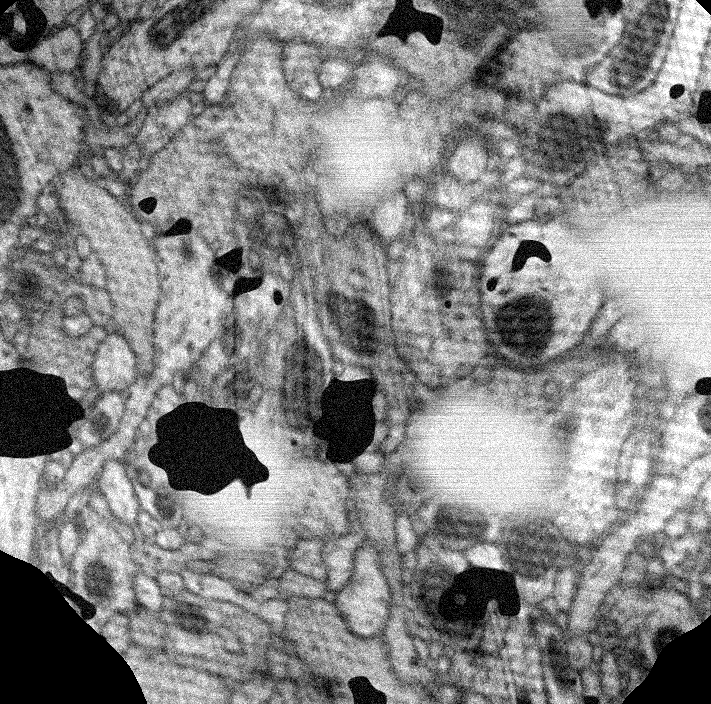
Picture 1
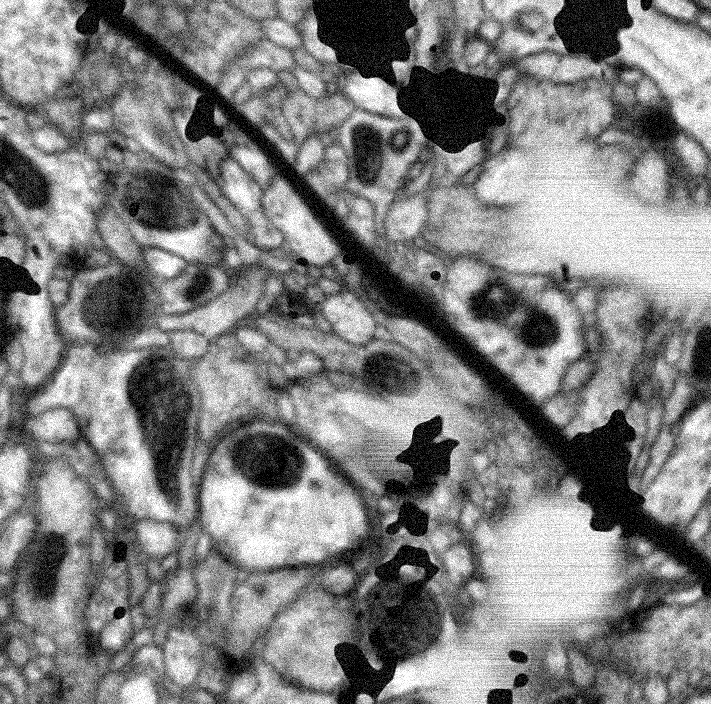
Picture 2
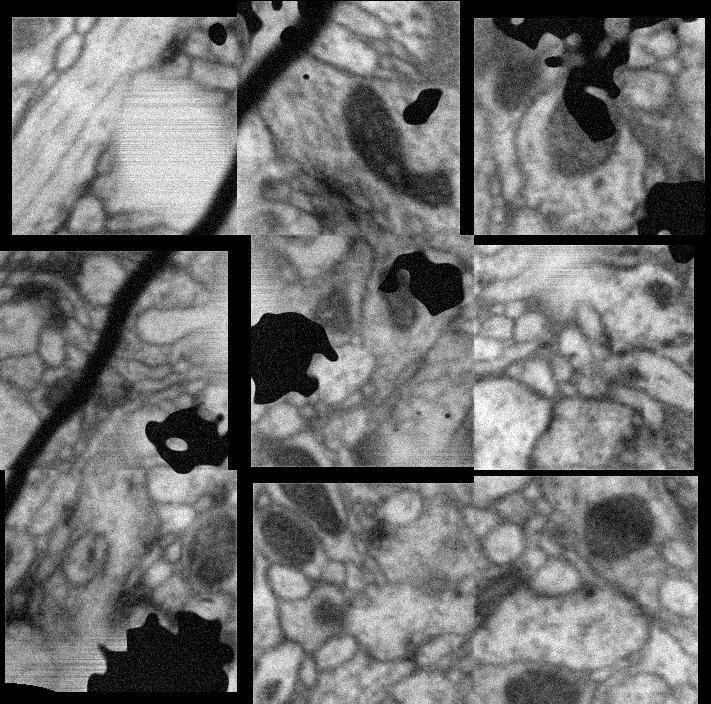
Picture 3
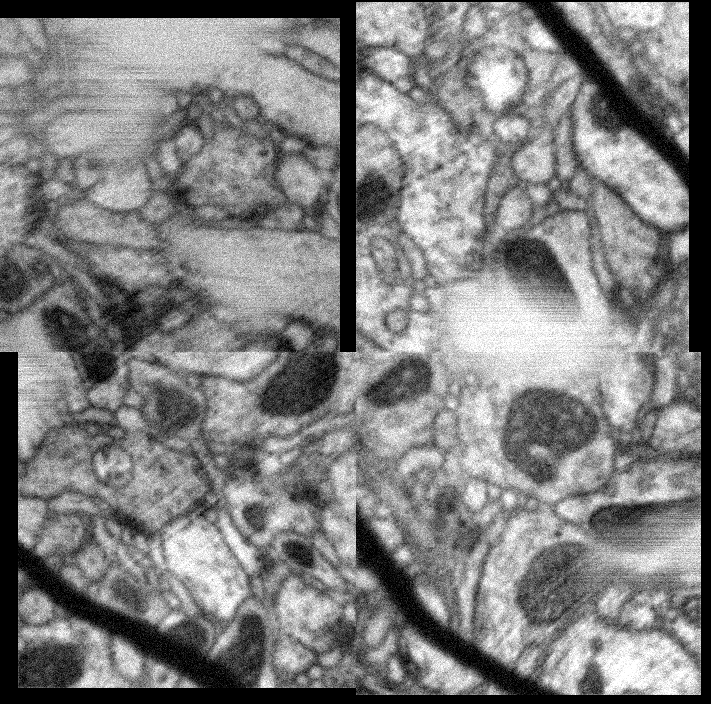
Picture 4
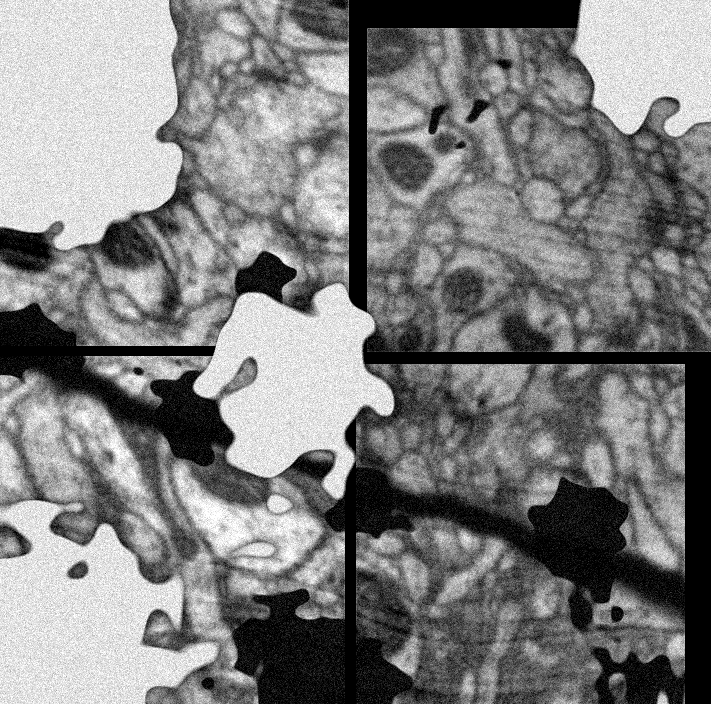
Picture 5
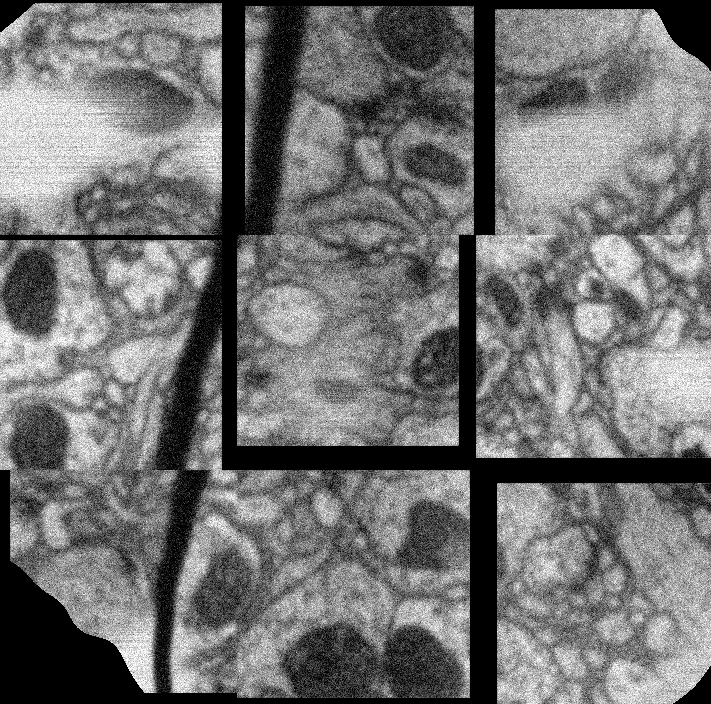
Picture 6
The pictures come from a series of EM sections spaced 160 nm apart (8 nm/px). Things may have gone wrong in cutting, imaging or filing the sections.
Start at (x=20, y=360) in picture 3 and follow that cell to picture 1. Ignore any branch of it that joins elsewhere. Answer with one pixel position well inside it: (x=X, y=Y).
(x=146, y=629)

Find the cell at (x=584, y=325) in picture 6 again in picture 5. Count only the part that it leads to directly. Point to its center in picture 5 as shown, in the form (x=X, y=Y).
(x=543, y=202)

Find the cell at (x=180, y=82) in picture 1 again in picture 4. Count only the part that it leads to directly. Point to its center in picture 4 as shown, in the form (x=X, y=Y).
(x=664, y=392)

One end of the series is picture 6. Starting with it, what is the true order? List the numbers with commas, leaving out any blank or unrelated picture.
6, 4, 3, 1, 2, 5

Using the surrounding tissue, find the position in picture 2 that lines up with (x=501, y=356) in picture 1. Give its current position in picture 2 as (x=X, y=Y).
(x=276, y=423)

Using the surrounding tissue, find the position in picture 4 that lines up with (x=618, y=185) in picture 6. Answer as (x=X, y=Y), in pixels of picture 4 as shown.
(x=14, y=91)

